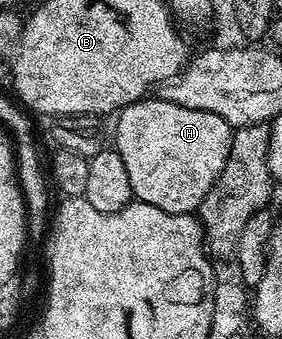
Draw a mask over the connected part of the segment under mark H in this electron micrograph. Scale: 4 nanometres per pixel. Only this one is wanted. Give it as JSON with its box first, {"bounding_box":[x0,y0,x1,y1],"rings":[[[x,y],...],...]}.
{"bounding_box":[113,98,234,214],"rings":[[[143,98],[117,113],[118,125],[114,128],[113,151],[120,154],[132,182],[134,200],[148,202],[168,214],[197,213],[208,190],[220,178],[228,162],[228,150],[232,146],[234,129],[228,121],[204,110],[188,110],[161,98]]]}

